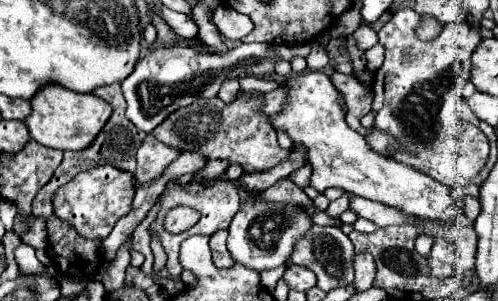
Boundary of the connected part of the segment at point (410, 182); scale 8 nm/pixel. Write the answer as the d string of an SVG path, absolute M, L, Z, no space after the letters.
M305 72L281 80L281 86L289 88L291 102L279 114L271 118L275 128L283 128L293 142L301 142L309 148L311 156L311 186L323 192L329 186L343 188L357 196L383 202L387 206L399 208L407 214L425 216L431 220L451 220L457 224L471 226L473 222L461 212L461 198L455 188L443 186L425 172L413 170L409 164L399 164L393 158L383 158L373 152L361 134L351 130L345 122L345 112L341 108L341 94L323 72Z

